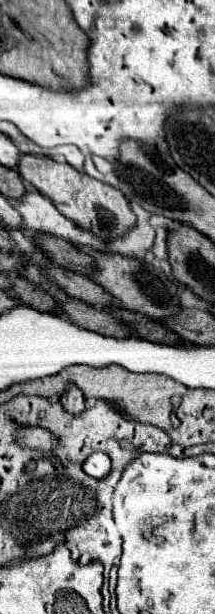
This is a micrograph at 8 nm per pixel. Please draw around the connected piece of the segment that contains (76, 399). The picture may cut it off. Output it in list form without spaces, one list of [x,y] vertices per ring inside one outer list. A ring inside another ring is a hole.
[[[70,385],[68,387],[68,393],[64,397],[60,397],[60,403],[66,411],[70,413],[82,413],[84,409],[84,397],[82,397],[82,391],[76,387],[76,385]]]

